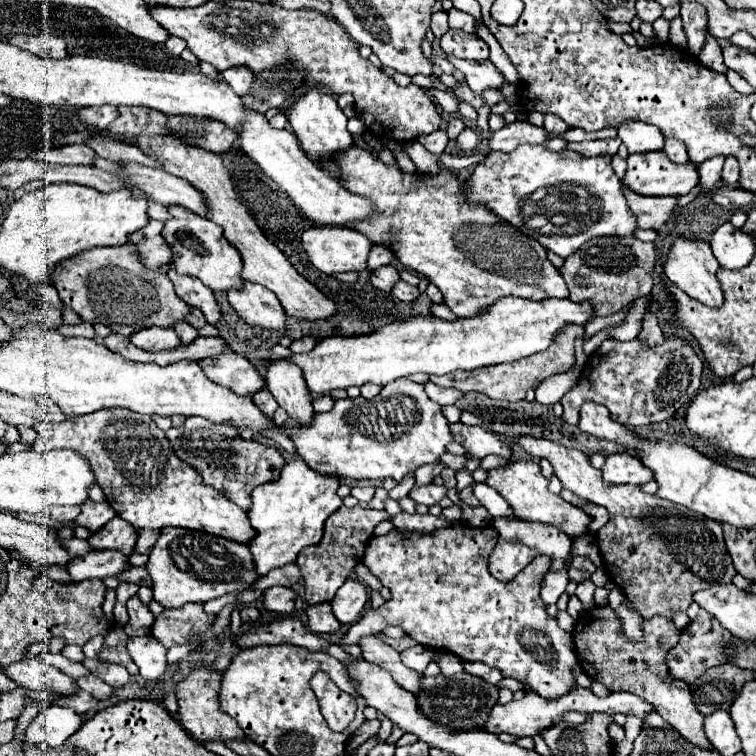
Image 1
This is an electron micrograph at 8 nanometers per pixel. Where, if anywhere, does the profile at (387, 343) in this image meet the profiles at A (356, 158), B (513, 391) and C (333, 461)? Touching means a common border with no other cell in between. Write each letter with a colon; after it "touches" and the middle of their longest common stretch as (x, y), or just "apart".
A: touches (513, 296)
B: touches (509, 361)
C: touches (394, 380)

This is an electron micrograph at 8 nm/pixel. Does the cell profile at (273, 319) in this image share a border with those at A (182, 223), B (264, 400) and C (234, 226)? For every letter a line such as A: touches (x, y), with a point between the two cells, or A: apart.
A: touches (237, 289)
B: apart
C: touches (271, 292)

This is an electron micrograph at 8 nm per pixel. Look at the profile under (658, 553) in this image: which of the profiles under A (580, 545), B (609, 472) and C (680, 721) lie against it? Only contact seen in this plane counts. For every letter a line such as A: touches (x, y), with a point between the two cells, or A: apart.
A: touches (600, 555)
B: touches (616, 483)
C: touches (660, 615)

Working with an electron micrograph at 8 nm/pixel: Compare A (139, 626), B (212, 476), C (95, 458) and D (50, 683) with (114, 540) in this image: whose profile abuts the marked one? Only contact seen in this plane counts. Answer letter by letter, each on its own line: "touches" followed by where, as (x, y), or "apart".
A: apart
B: apart
C: touches (131, 526)
D: apart

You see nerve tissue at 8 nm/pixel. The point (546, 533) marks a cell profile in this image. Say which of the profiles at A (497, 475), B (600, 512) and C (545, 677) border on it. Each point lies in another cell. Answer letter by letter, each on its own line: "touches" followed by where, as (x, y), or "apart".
A: touches (547, 524)
B: apart
C: touches (519, 571)

